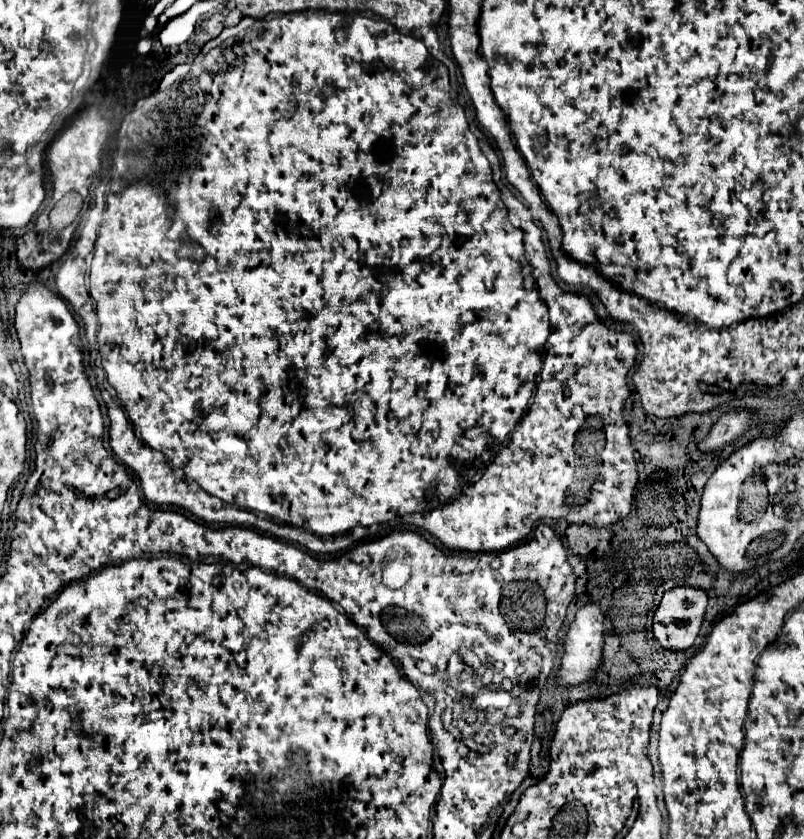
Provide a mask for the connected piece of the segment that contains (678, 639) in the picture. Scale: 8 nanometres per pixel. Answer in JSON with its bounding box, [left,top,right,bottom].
[653,586,709,650]

